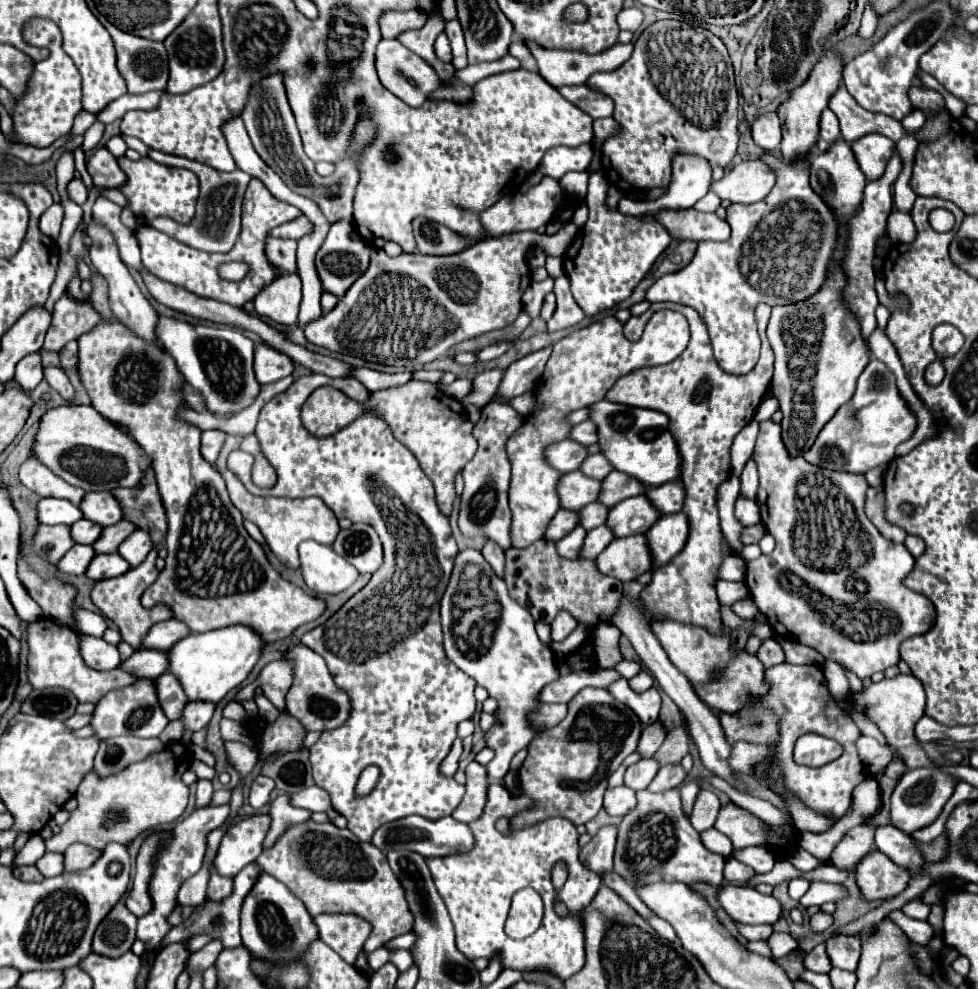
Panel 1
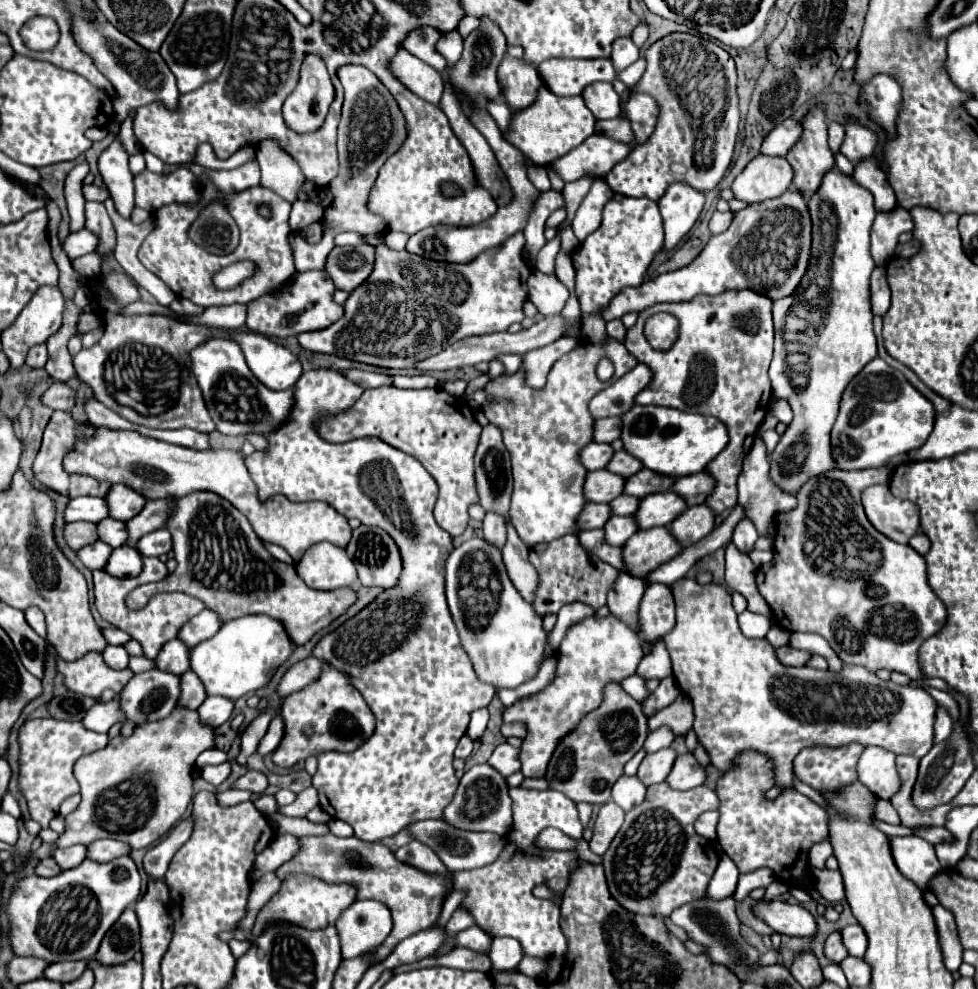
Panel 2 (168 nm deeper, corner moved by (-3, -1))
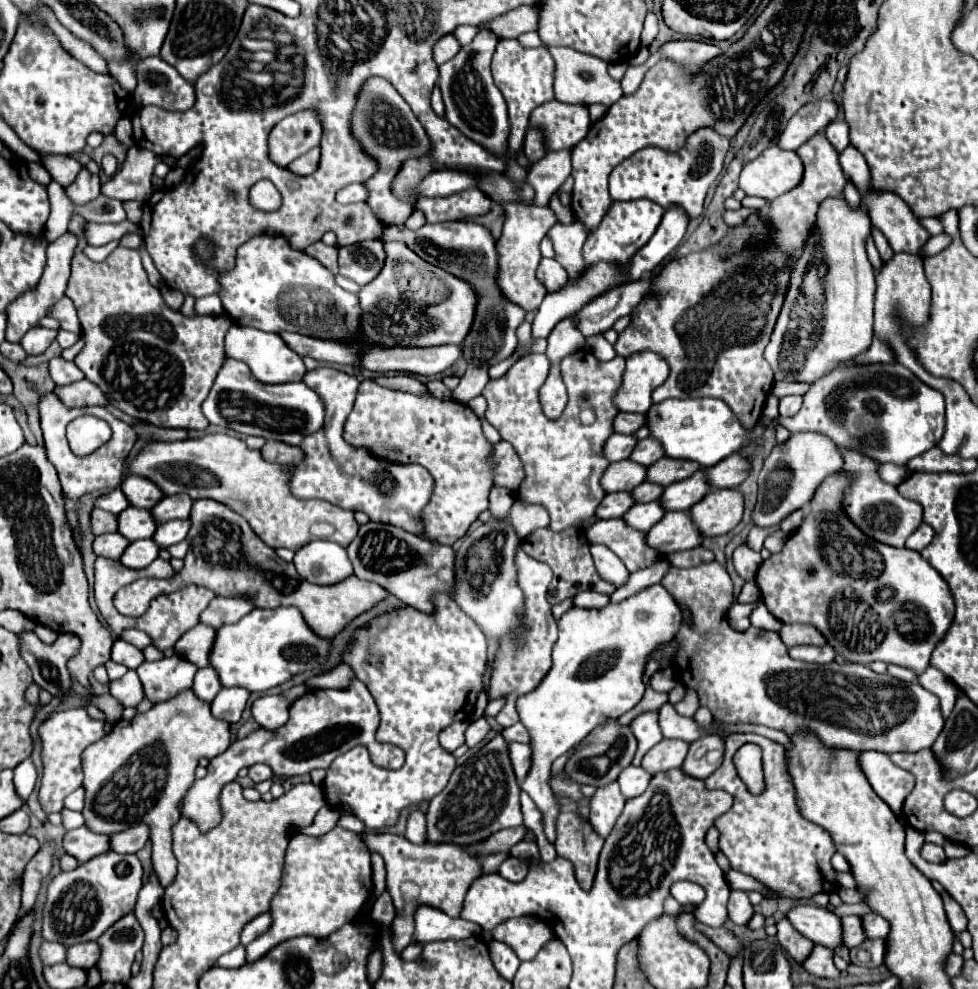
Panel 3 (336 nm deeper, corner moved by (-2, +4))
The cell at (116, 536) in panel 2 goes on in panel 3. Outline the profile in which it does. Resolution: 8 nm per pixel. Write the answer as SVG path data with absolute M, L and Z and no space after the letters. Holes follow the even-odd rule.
M125 508L117 516L117 530L123 534L129 542L141 540L141 538L151 538L155 532L157 524L151 518L149 510L139 510L139 508Z

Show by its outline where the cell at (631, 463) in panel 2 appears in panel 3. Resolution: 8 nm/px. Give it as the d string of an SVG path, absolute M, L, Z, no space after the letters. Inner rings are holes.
M651 438L639 440L637 446L635 446L635 450L629 456L631 462L637 462L641 466L651 466L659 458L663 458L663 450L659 450L659 446L655 446L655 442L651 442Z

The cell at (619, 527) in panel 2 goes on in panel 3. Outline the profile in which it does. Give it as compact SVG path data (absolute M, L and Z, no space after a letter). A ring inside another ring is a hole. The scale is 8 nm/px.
M647 502L647 504L633 504L631 510L627 510L627 514L623 514L623 520L627 526L647 532L651 530L653 524L657 524L663 518L663 508L659 506L659 502Z

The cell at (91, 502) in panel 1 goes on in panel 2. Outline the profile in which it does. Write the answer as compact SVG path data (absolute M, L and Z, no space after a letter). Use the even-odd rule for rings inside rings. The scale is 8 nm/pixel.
M122 483L112 485L110 493L106 495L106 501L110 507L110 517L118 521L132 519L146 505L144 495L140 495L138 491L132 491L132 487L124 487Z

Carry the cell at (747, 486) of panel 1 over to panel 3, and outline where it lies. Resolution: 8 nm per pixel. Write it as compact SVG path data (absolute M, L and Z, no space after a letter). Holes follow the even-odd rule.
M659 558L651 566L639 570L639 572L633 572L631 582L627 582L627 586L623 586L623 590L615 590L609 596L609 602L621 602L621 600L629 598L631 594L635 594L651 584L659 584L663 580L663 576L669 572L669 568L671 568L671 562L667 558Z

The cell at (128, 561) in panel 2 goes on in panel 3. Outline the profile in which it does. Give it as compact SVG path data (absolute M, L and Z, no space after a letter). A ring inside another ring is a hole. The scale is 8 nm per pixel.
M139 540L139 542L131 542L119 560L123 566L139 570L149 566L157 558L157 554L159 554L159 546L153 540Z

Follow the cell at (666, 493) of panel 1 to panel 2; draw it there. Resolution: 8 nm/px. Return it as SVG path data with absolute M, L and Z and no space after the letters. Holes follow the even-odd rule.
M700 471L696 475L686 475L684 479L676 479L672 491L682 495L688 505L700 505L714 491L716 481L708 471Z

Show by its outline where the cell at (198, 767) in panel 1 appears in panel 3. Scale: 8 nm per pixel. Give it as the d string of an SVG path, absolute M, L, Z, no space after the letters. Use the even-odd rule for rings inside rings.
M351 678L349 686L343 690L333 690L333 688L321 688L313 690L311 694L301 696L295 700L289 708L289 722L275 730L257 730L249 734L243 740L231 742L231 746L215 756L209 766L207 766L207 776L201 780L195 780L195 784L189 788L185 796L185 804L181 814L195 820L203 832L211 830L213 826L219 824L221 810L219 810L219 790L237 778L237 772L245 766L253 764L267 764L273 768L275 774L281 776L299 776L307 774L313 768L327 768L333 758L349 752L355 746L371 746L375 744L375 730L379 726L379 710L369 694L367 686Z

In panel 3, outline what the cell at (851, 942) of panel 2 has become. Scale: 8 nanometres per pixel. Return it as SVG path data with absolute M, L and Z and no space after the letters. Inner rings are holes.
M865 914L861 916L863 922L863 930L867 938L885 938L887 936L887 922L883 922L883 918L879 918L877 914Z

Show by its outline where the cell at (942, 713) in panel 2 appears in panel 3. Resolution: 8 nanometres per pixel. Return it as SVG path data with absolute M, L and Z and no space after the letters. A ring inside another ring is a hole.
M929 666L925 670L925 674L919 678L919 684L923 688L927 688L929 692L933 692L939 700L941 700L941 712L943 712L943 718L949 718L953 706L955 706L955 698L957 698L957 686L943 674L939 672L937 668Z

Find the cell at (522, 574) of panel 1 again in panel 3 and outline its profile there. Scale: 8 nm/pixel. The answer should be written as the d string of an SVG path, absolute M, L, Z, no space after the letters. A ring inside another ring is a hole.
M537 528L529 536L523 538L521 548L527 554L531 554L531 558L551 566L553 580L551 580L551 586L547 590L547 602L549 604L559 604L559 602L563 602L563 600L567 600L579 592L585 592L585 590L593 590L593 592L607 594L607 596L615 590L613 586L607 586L607 582L601 582L599 574L595 572L593 558L589 552L589 542L581 530L563 530L559 534L551 534L551 530L547 530L547 528Z

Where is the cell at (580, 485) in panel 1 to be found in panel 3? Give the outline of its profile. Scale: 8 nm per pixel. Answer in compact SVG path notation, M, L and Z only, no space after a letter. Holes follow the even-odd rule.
M631 460L613 462L607 466L607 470L601 476L601 488L607 492L621 492L621 490L633 490L645 480L645 466L639 466Z

